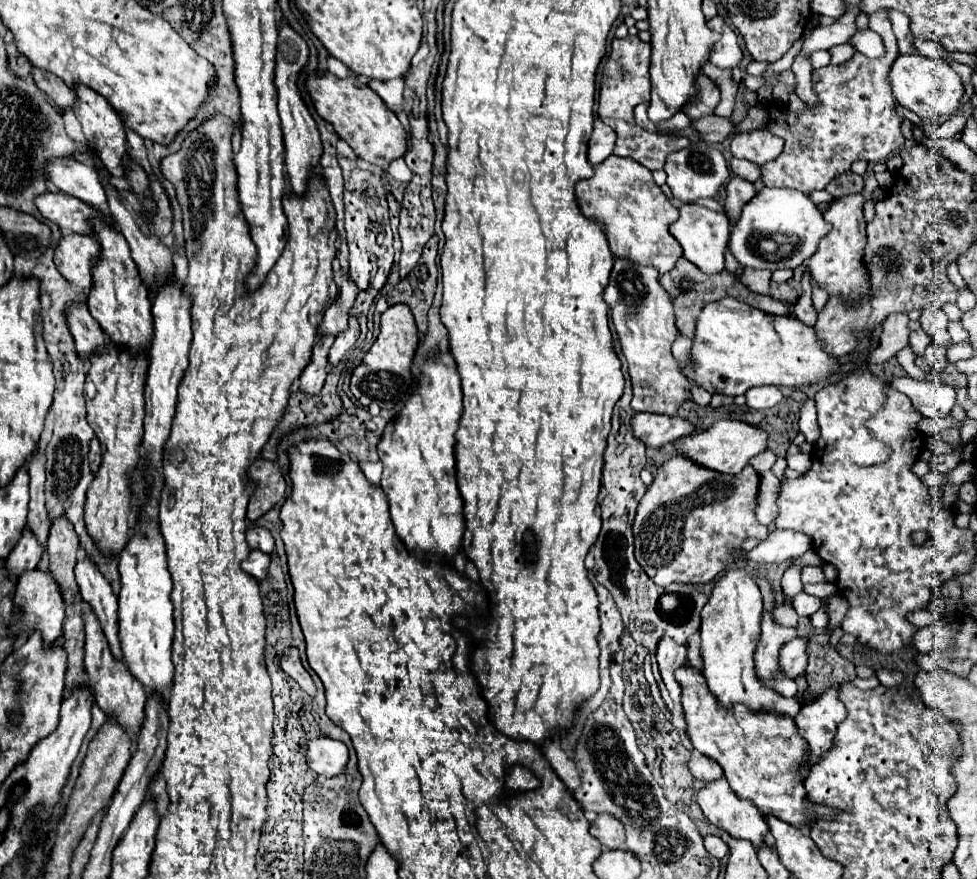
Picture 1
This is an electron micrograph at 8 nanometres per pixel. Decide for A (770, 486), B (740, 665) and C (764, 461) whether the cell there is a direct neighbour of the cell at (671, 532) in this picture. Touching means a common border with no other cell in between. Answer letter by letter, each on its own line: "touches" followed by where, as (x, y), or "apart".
A: touches (755, 504)
B: touches (720, 573)
C: touches (754, 468)

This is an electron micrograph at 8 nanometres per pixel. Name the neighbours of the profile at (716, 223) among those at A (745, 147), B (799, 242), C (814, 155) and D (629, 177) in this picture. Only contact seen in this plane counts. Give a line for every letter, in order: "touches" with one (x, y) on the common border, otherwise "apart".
A: apart
B: touches (729, 235)
C: apart
D: touches (672, 234)

